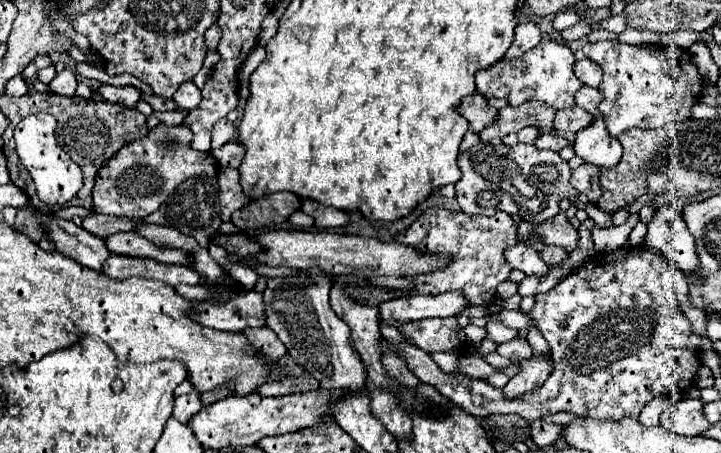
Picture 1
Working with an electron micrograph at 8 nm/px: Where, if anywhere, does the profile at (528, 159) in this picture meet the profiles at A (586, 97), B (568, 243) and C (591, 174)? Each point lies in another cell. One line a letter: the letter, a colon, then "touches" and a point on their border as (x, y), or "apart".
A: apart
B: touches (540, 222)
C: touches (570, 182)

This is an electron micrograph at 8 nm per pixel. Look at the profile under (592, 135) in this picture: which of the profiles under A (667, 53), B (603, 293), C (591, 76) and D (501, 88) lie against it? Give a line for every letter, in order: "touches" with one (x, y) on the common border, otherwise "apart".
A: touches (608, 129)
B: apart
C: apart
D: apart

